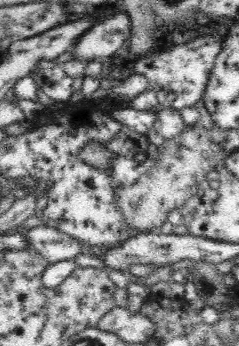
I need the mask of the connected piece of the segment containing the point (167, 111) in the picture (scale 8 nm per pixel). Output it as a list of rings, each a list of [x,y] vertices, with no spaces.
[[[164,107],[155,109],[154,113],[154,122],[144,135],[150,144],[158,147],[166,139],[174,138],[186,124],[181,117],[180,109]]]

